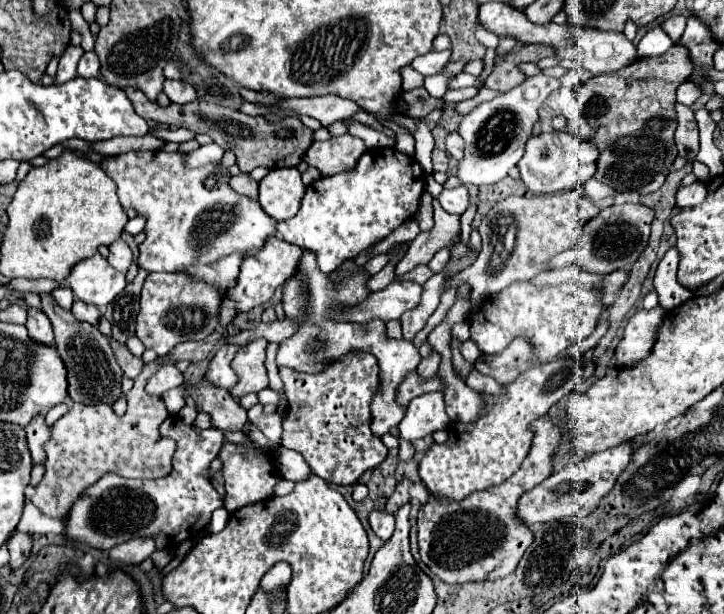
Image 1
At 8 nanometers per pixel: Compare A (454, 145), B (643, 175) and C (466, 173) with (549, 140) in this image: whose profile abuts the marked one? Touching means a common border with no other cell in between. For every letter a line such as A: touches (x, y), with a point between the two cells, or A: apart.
A: apart
B: touches (587, 142)
C: touches (523, 151)

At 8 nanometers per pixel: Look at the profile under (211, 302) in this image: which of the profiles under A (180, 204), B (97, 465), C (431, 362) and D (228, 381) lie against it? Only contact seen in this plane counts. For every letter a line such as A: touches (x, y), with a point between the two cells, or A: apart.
A: touches (190, 278)
B: touches (188, 341)
C: apart
D: apart

